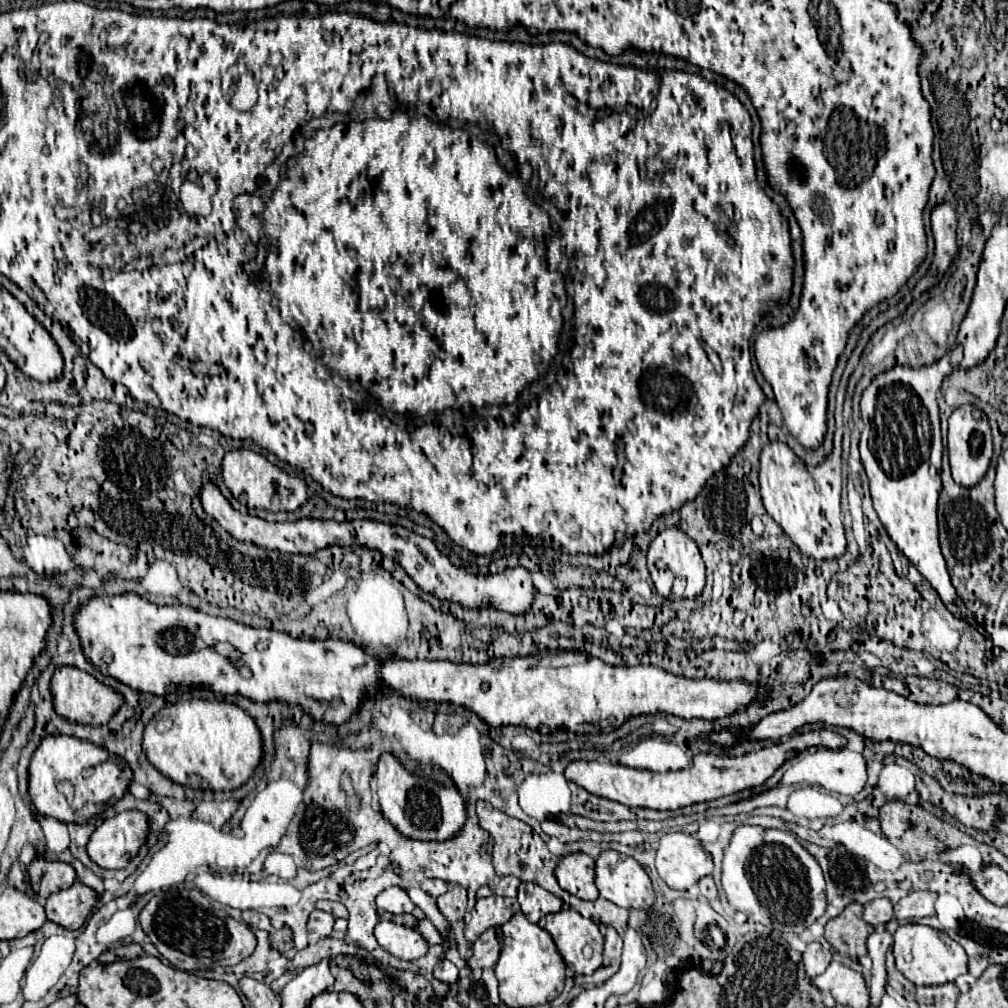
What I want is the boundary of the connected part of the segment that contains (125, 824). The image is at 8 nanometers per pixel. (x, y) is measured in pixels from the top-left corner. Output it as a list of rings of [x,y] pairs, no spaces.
[[[125,810],[105,820],[91,836],[87,852],[101,868],[127,868],[131,858],[147,842],[149,818],[137,810]]]

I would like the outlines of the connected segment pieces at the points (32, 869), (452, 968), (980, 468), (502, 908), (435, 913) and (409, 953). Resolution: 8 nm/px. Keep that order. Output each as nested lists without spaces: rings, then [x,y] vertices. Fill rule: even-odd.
[[[37,858],[29,864],[27,872],[29,872],[29,880],[33,884],[33,890],[41,898],[47,898],[49,894],[69,888],[71,884],[77,882],[75,868],[71,864],[59,862],[59,860]]]
[[[441,958],[441,960],[435,964],[435,976],[437,976],[439,980],[447,982],[447,984],[453,984],[453,982],[457,982],[457,978],[459,978],[459,968],[457,968],[453,962],[449,962],[447,958]]]
[[[971,404],[961,406],[951,414],[947,450],[949,450],[953,480],[965,488],[973,488],[973,484],[977,484],[989,468],[989,462],[993,456],[993,440],[987,417],[983,416],[981,420],[975,420]]]
[[[501,896],[479,898],[471,910],[471,920],[465,924],[467,942],[473,944],[475,938],[479,938],[485,930],[505,924],[517,910],[519,904],[515,898],[501,898]]]
[[[409,888],[407,894],[409,894],[409,898],[413,900],[413,904],[419,906],[419,908],[427,914],[427,918],[435,924],[435,928],[437,928],[443,936],[447,936],[447,934],[449,934],[449,924],[447,924],[447,920],[441,916],[441,912],[439,912],[439,908],[437,908],[437,904],[435,904],[435,898],[429,896],[427,892],[423,892],[421,888]]]
[[[379,922],[373,930],[373,936],[391,956],[399,960],[417,960],[427,954],[427,942],[415,928],[407,928],[395,922]]]

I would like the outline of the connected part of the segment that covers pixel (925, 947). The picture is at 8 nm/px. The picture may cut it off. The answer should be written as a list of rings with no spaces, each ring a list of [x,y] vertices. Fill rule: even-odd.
[[[905,924],[897,928],[893,955],[897,970],[915,986],[947,984],[967,972],[965,950],[955,940],[951,940],[945,932],[935,930],[931,926],[923,926],[923,924]]]

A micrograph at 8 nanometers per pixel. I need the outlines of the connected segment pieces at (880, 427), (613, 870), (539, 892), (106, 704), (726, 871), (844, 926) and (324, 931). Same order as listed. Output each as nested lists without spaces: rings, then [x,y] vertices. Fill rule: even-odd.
[[[943,356],[931,366],[923,368],[907,368],[907,366],[895,366],[883,374],[879,374],[871,386],[863,392],[861,398],[861,418],[863,418],[863,432],[859,450],[863,456],[863,466],[869,476],[871,484],[871,496],[873,496],[873,508],[885,526],[889,538],[897,544],[897,548],[909,558],[909,562],[921,572],[921,576],[939,592],[943,604],[949,612],[955,616],[957,610],[965,614],[965,618],[973,621],[970,611],[959,602],[959,596],[955,594],[955,588],[951,584],[945,558],[939,548],[939,526],[937,519],[937,507],[939,492],[941,492],[941,456],[943,456],[943,444],[941,444],[941,432],[939,432],[939,405],[937,396],[943,378],[949,374],[949,356]]]
[[[605,850],[597,858],[595,882],[599,894],[621,908],[647,910],[655,898],[643,866],[631,856],[615,850]]]
[[[521,882],[519,904],[521,904],[521,912],[527,916],[529,922],[539,922],[541,916],[559,912],[563,906],[563,902],[557,896],[553,896],[551,892],[543,890],[533,882]]]
[[[61,666],[55,670],[51,680],[51,692],[53,692],[53,704],[57,714],[79,724],[91,724],[91,726],[107,724],[123,704],[123,696],[117,690],[101,684],[95,676],[75,666]]]
[[[739,826],[731,844],[725,848],[723,858],[723,876],[721,876],[729,904],[741,912],[749,912],[755,922],[771,926],[779,932],[803,932],[817,918],[823,916],[827,908],[825,900],[825,878],[817,860],[795,840],[793,834],[783,830],[765,830],[761,826]]]
[[[853,902],[837,918],[825,924],[827,942],[843,956],[859,958],[867,954],[865,942],[873,926],[863,920],[863,906]]]
[[[313,910],[311,914],[309,914],[309,922],[307,922],[307,928],[311,930],[311,932],[315,932],[315,934],[319,934],[319,936],[331,936],[331,932],[333,932],[333,922],[335,922],[335,918],[331,916],[331,914],[327,914],[327,912],[321,912],[321,910]]]

